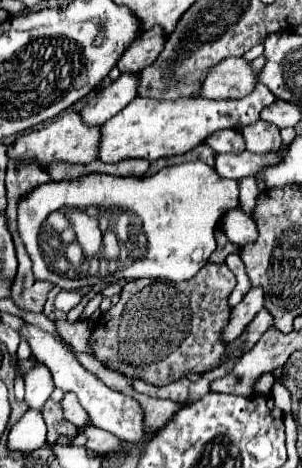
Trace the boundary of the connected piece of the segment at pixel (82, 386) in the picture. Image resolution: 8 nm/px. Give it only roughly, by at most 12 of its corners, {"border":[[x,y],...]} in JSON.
{"border":[[27,323],[19,335],[77,395],[91,423],[127,443],[143,437],[143,411],[109,389],[51,333]]}

